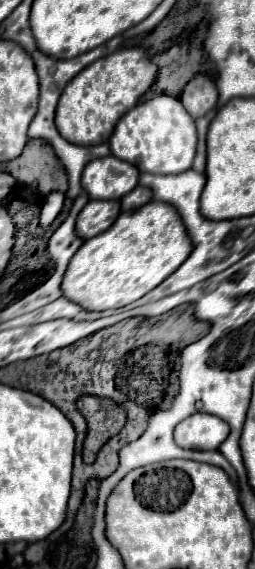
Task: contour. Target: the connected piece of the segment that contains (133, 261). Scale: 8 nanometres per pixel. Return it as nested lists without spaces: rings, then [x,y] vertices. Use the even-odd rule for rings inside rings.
[[[150,201],[136,211],[122,213],[108,233],[82,243],[62,281],[64,297],[88,311],[124,307],[160,285],[186,261],[192,249],[194,245],[176,209],[160,201]]]

